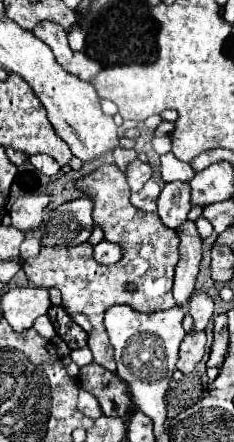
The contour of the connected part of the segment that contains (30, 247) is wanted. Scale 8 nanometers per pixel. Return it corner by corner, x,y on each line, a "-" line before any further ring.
27,232
25,234
25,240
21,244
21,254
19,258
21,260
27,260
27,258
35,258
39,254
39,240
33,236
33,232

